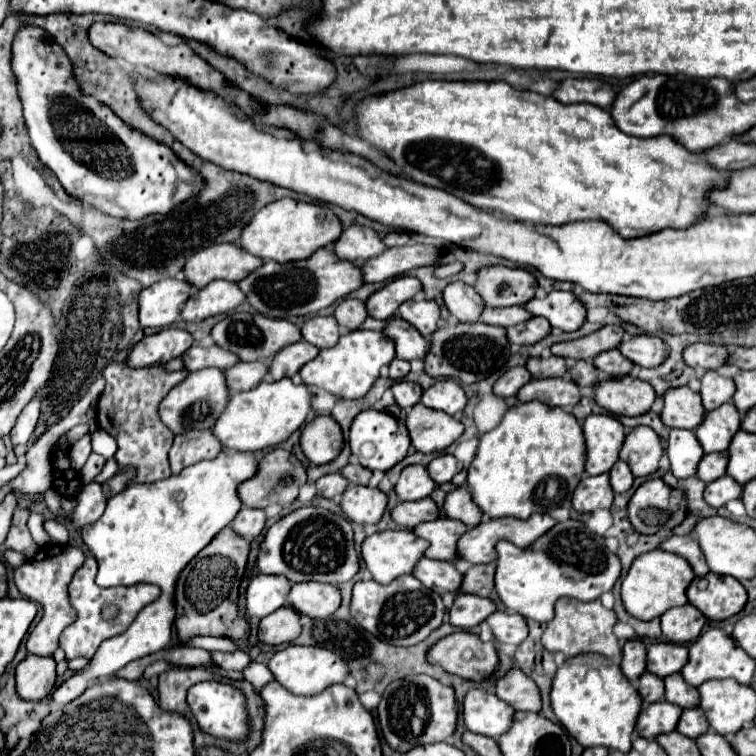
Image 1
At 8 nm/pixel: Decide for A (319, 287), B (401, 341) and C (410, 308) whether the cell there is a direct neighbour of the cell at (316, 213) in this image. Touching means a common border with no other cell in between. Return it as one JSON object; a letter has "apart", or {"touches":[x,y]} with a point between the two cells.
{"A":{"touches":[297,259]},"B":"apart","C":"apart"}

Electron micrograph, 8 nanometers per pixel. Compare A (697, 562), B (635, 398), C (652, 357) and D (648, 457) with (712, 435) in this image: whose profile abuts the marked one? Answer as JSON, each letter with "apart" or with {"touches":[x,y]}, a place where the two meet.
{"A":"apart","B":"apart","C":"apart","D":"apart"}

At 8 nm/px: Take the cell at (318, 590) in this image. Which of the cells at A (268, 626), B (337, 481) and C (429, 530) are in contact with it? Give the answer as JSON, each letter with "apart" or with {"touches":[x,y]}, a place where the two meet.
{"A":{"touches":[294,609]},"B":"apart","C":"apart"}

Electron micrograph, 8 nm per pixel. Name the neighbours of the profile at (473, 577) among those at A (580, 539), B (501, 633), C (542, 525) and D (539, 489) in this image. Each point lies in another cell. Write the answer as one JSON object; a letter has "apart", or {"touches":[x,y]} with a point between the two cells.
{"A":{"touches":[494,574]},"B":"apart","C":{"touches":[483,563]},"D":"apart"}

